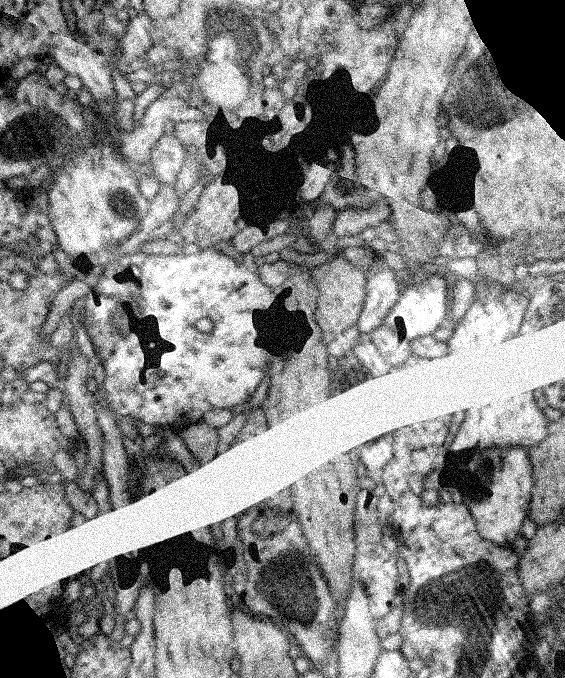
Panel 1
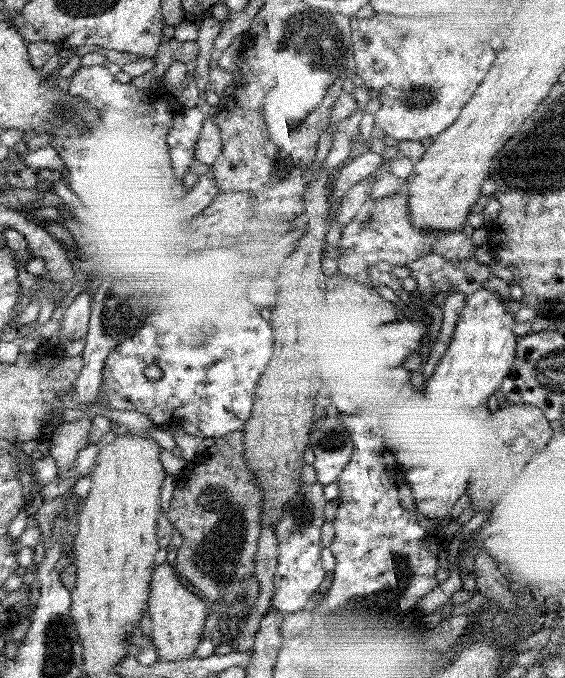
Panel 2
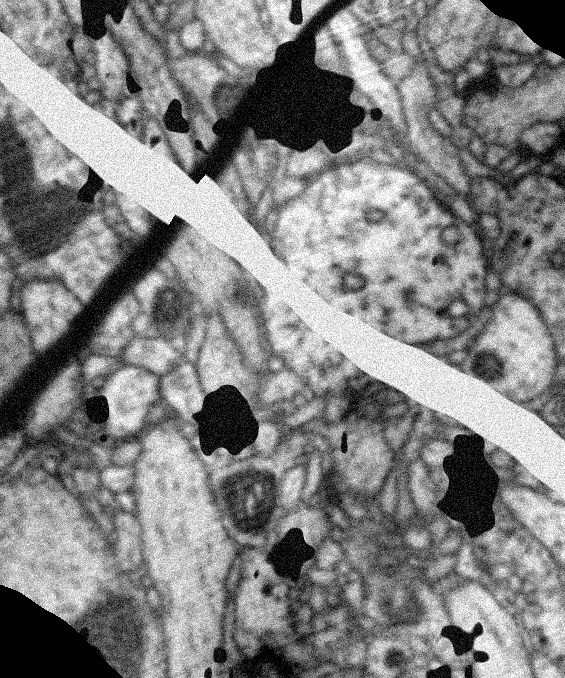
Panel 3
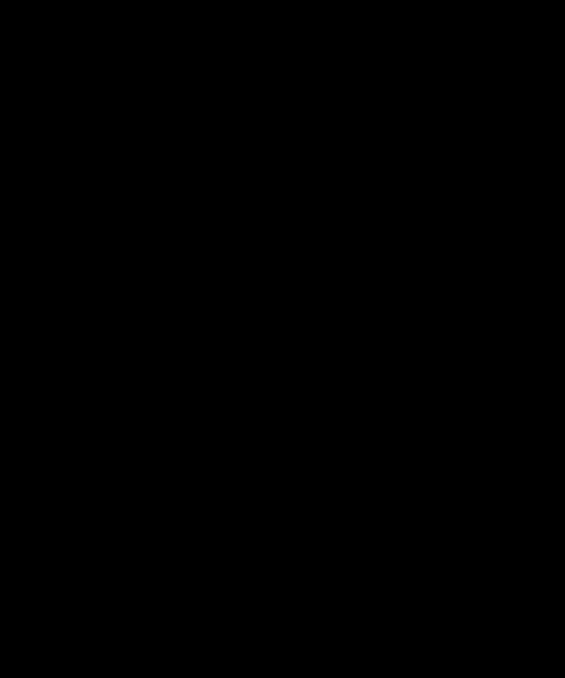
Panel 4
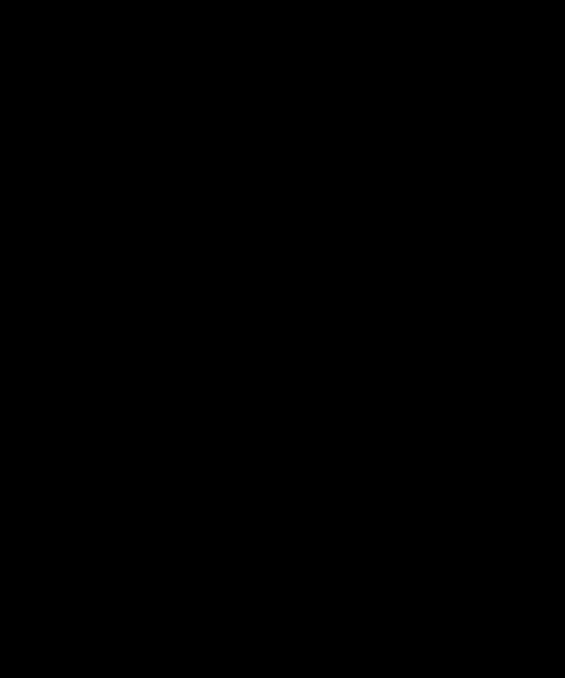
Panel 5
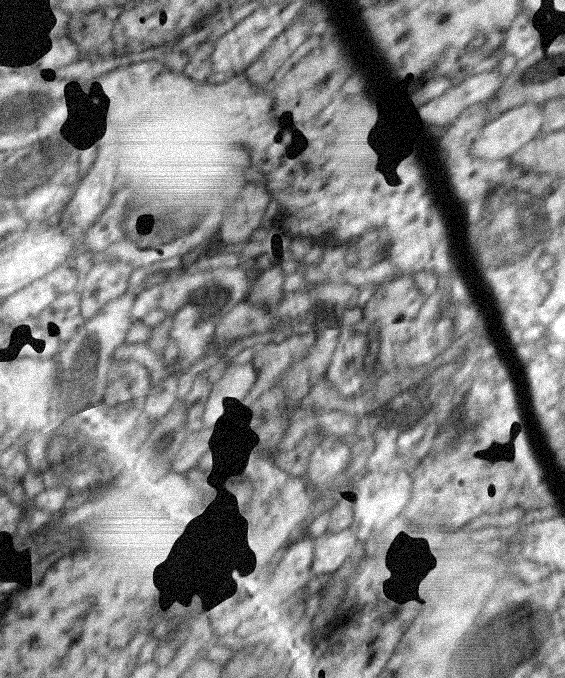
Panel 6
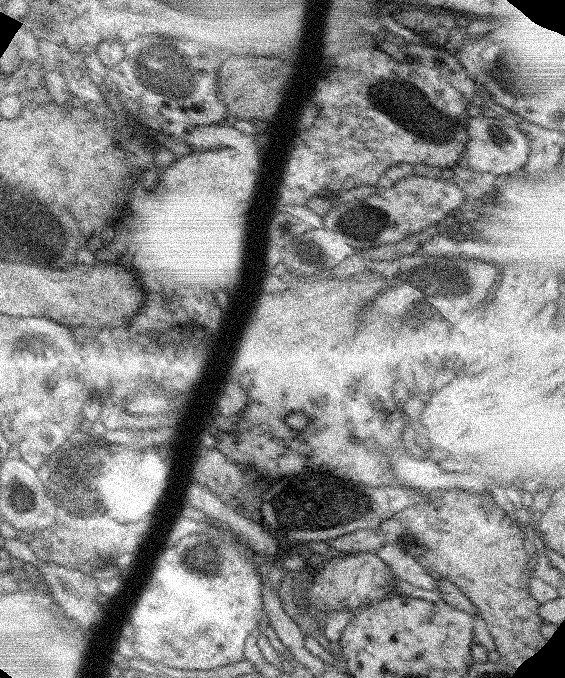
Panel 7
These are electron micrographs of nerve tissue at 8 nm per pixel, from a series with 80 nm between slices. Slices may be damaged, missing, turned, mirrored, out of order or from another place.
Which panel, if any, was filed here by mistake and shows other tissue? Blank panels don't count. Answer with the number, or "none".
6

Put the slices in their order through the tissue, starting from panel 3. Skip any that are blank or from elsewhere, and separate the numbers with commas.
3, 1, 2, 7

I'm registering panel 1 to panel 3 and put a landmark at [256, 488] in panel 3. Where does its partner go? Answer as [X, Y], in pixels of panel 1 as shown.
[347, 188]

